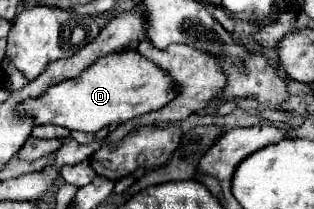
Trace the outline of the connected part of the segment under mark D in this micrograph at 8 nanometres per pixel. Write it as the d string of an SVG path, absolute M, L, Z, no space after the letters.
M128 50L128 54L114 54L100 58L96 66L90 66L72 80L62 80L50 86L38 98L26 98L16 106L18 118L30 118L34 124L56 124L68 130L80 130L96 134L104 126L120 124L132 120L140 114L162 108L174 98L172 80L152 62L140 58L138 52Z

